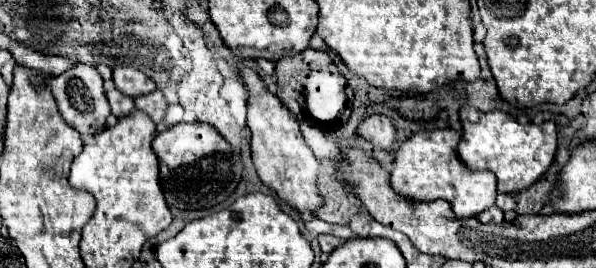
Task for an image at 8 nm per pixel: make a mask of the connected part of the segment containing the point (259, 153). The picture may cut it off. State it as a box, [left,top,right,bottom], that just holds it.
[239,66,323,216]

